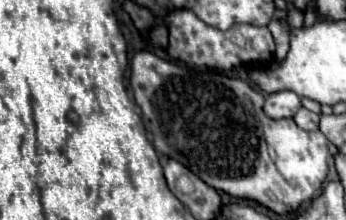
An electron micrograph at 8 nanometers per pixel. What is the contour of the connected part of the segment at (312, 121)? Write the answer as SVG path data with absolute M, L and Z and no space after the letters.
M300 108L294 114L294 122L302 128L302 130L318 130L318 122L320 122L320 114L310 112L306 108Z

